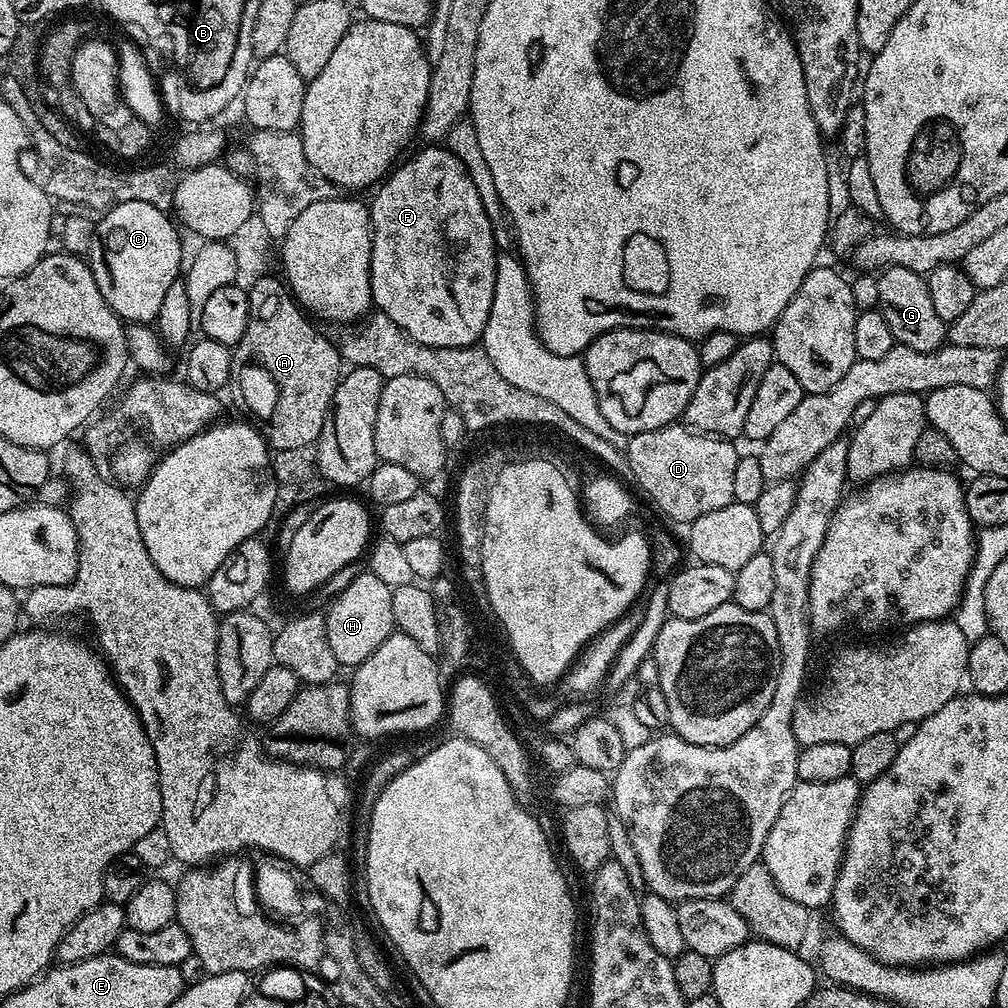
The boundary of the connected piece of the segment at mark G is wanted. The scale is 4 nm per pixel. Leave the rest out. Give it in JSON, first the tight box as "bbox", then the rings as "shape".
{"bbox":[877,267,947,353],"shape":[[[888,267],[879,273],[877,280],[879,309],[889,323],[890,332],[894,334],[896,342],[923,353],[943,347],[947,341],[947,325],[938,317],[934,305],[931,304],[927,279],[921,273],[905,267]]]}

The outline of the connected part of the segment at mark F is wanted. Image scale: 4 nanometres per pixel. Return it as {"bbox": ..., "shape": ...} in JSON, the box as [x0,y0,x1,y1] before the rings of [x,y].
{"bbox":[370,146,498,348],"shape":[[[424,146],[421,152],[416,152],[404,165],[393,167],[389,171],[386,179],[375,189],[376,197],[370,200],[370,215],[372,217],[372,257],[370,258],[370,286],[372,287],[372,303],[379,311],[385,312],[386,315],[394,321],[396,325],[402,329],[410,338],[414,338],[414,342],[422,342],[422,346],[434,346],[435,348],[470,348],[473,347],[481,339],[483,331],[486,328],[486,322],[490,315],[490,306],[494,297],[495,282],[495,264],[498,249],[496,247],[495,236],[492,233],[490,218],[486,216],[486,210],[483,209],[482,201],[478,196],[478,191],[474,188],[474,183],[470,180],[470,174],[467,173],[466,166],[453,154],[447,146]]]}

